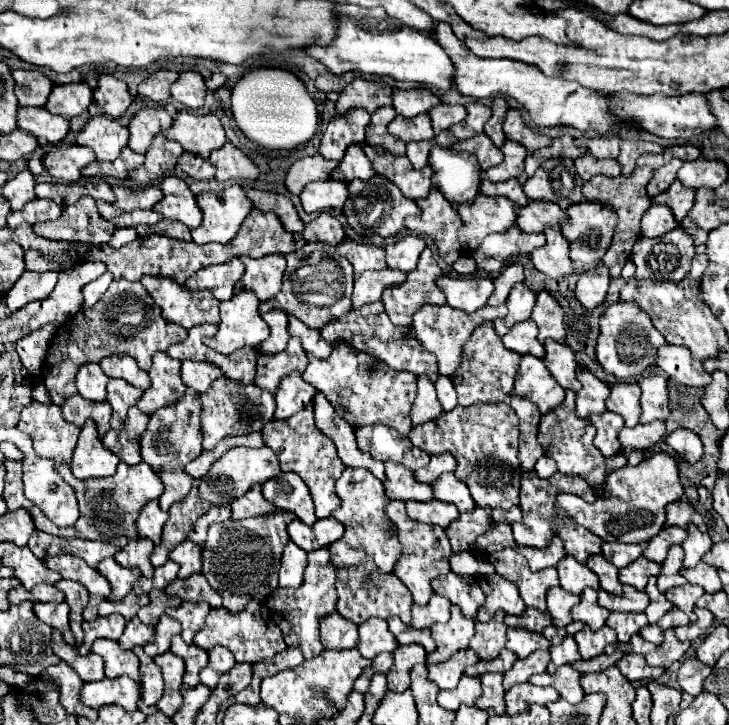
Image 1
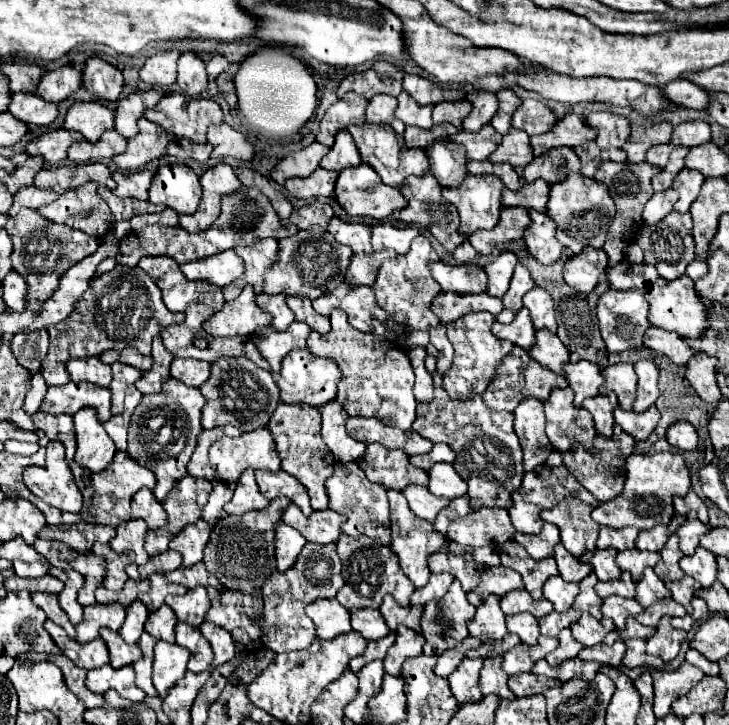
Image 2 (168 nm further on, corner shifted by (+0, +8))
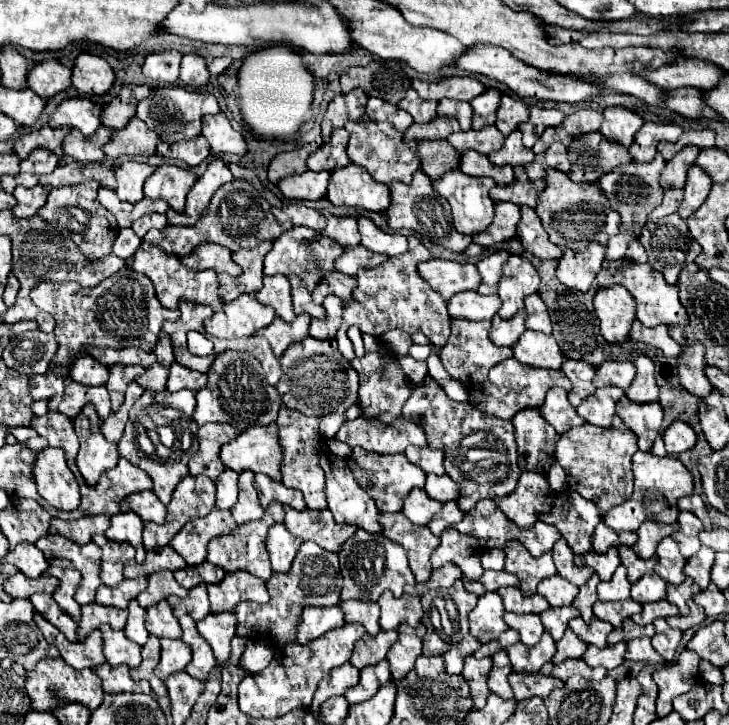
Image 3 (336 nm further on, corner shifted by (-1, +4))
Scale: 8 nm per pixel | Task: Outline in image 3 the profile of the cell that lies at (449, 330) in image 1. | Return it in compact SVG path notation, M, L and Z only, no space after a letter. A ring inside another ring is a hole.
M459 292L447 304L451 318L467 318L467 320L491 320L499 312L499 296L483 296L479 292Z

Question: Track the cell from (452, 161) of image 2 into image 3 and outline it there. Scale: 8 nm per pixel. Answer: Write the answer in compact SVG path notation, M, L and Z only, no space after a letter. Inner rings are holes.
M421 140L417 144L417 154L421 160L421 170L431 176L431 180L437 180L445 172L459 166L461 154L451 148L447 140Z

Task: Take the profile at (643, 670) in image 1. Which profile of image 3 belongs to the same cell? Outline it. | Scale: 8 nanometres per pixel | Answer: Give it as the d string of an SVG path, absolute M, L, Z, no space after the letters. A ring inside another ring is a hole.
M635 638L627 642L627 652L625 652L625 660L635 660L635 662L647 662L647 664L663 664L665 660L655 652L655 648L651 646L649 638Z

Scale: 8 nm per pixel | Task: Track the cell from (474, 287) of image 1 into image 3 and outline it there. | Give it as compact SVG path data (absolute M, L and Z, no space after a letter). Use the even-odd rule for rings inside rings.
M427 260L417 266L417 272L445 302L463 290L477 290L481 284L481 276L471 262Z

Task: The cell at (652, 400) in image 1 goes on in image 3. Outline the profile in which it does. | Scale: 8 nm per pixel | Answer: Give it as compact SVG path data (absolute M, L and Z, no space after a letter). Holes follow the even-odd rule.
M637 356L635 366L637 366L637 376L625 392L627 398L633 400L635 404L645 404L645 402L657 400L659 398L659 388L655 384L653 362L647 356Z

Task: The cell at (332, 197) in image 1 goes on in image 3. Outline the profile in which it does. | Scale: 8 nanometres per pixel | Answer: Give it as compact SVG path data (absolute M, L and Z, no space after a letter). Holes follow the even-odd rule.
M307 170L303 174L295 174L279 180L277 188L289 200L317 200L327 194L329 176L331 174L327 170L321 170L321 172Z

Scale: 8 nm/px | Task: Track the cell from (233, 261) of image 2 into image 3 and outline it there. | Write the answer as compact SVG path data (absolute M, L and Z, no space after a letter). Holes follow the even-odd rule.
M199 244L191 254L183 256L181 262L187 268L195 270L215 270L215 272L227 272L229 276L239 276L241 268L231 260L231 250L221 244Z

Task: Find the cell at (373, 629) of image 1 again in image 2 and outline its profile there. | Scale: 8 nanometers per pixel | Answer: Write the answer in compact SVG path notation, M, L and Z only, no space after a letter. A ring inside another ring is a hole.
M354 610L352 614L352 628L366 640L380 640L382 636L390 634L390 628L386 626L384 616L380 610Z

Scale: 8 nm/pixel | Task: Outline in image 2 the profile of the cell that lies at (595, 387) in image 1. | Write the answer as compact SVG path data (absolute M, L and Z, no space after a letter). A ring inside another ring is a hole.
M588 360L566 364L566 380L572 386L576 398L574 404L580 406L586 398L598 396L600 386L604 384L604 376L598 364L590 364Z

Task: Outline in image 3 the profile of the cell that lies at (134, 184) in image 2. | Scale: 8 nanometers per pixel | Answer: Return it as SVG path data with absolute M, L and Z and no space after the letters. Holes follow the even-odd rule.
M127 160L121 166L115 168L115 178L117 178L117 196L119 200L127 202L137 202L143 198L143 182L155 172L155 166L141 164Z

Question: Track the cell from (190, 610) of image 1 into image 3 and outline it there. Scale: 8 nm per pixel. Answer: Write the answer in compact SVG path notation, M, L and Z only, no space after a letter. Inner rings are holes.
M197 584L195 588L189 590L187 598L177 598L177 596L169 596L167 602L173 608L173 614L179 618L183 614L189 614L195 622L203 620L211 608L209 608L209 600L207 600L207 588L205 584Z

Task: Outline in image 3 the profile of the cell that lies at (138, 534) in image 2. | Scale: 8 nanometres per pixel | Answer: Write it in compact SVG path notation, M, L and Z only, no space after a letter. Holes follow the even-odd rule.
M119 512L119 514L111 516L111 526L105 530L105 536L109 540L129 542L137 552L135 560L143 562L147 550L143 548L141 532L143 532L143 520L135 512Z

